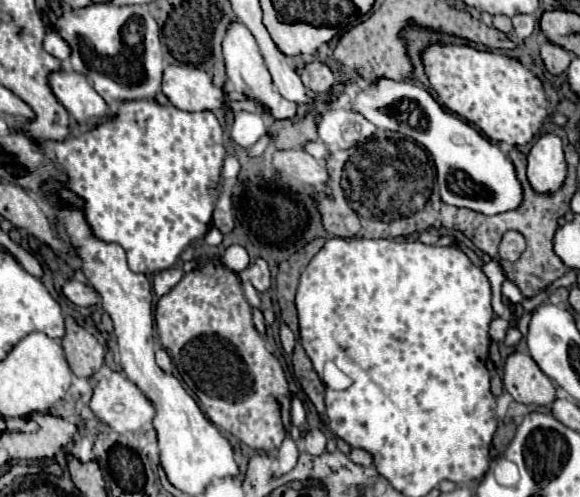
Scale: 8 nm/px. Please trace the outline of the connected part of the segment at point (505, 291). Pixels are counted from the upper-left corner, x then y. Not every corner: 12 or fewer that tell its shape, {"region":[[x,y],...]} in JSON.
{"region":[[512,281],[502,283],[502,295],[508,303],[516,305],[524,297]]}

